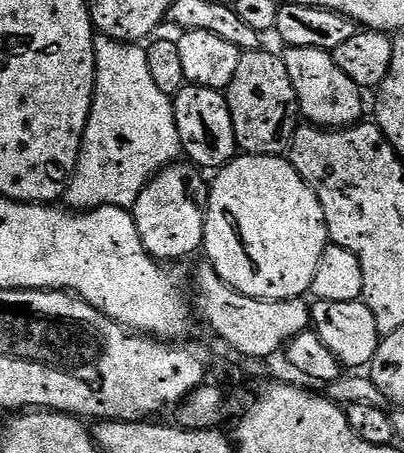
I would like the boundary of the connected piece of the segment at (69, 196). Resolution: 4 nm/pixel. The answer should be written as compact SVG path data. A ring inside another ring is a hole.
M99 35L94 42L94 97L82 135L78 165L70 178L70 187L66 189L65 203L74 210L100 206L133 209L136 198L148 181L161 168L175 163L182 155L182 143L174 117L174 101L152 79L145 47L138 42L123 42Z

